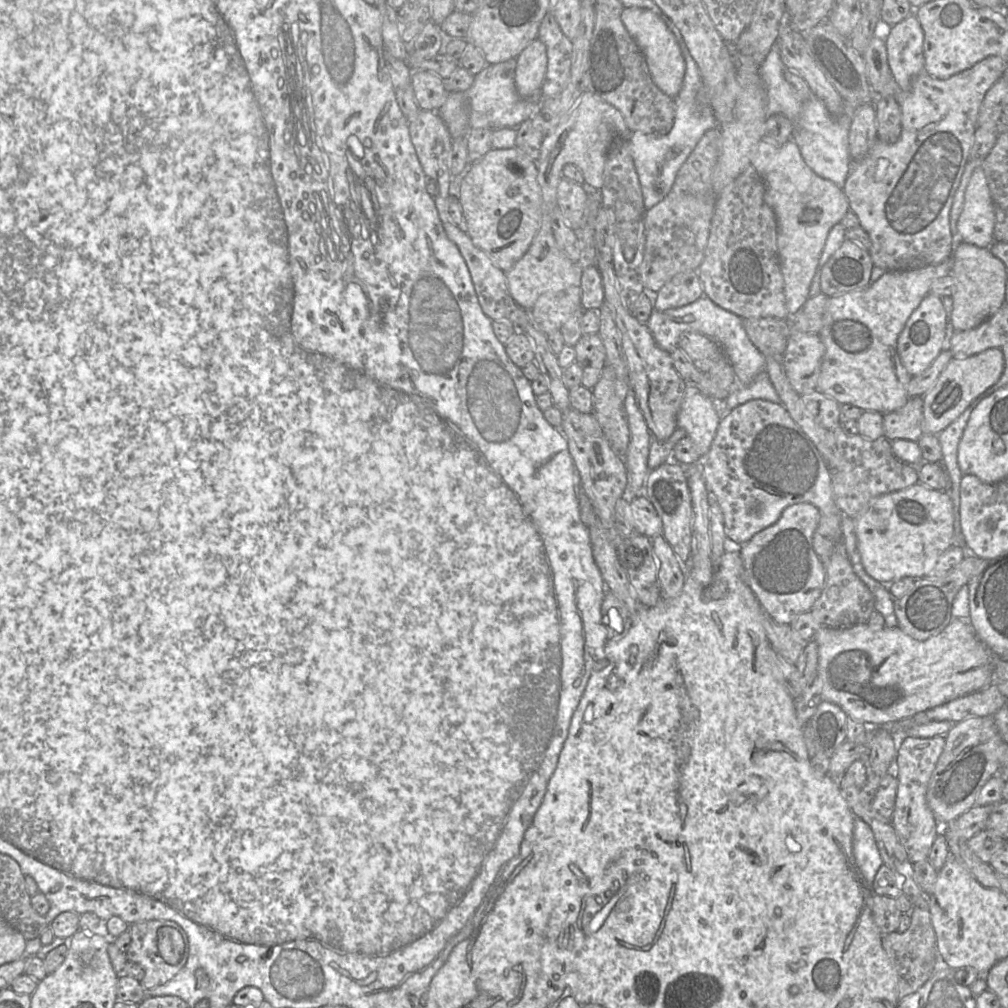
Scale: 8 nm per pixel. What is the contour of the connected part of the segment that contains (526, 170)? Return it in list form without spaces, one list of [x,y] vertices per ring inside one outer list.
[[[516,147],[507,149],[491,149],[482,158],[472,162],[466,174],[459,184],[458,199],[462,206],[463,218],[466,224],[466,233],[473,244],[484,251],[492,263],[503,272],[510,270],[514,264],[527,252],[535,234],[537,233],[541,220],[541,189],[537,182],[537,167],[534,160],[528,158]]]

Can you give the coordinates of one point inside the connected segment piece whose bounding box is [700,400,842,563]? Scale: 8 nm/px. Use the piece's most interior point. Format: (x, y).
(760, 462)

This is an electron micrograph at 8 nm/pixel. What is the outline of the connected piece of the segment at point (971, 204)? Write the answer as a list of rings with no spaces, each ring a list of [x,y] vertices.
[[[981,167],[974,169],[956,228],[961,241],[980,248],[994,243],[995,213],[987,179]]]

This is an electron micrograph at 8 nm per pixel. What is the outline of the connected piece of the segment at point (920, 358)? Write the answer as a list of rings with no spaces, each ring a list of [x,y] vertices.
[[[928,293],[908,318],[897,340],[900,361],[911,377],[922,374],[942,351],[946,333],[946,311],[938,297]]]

